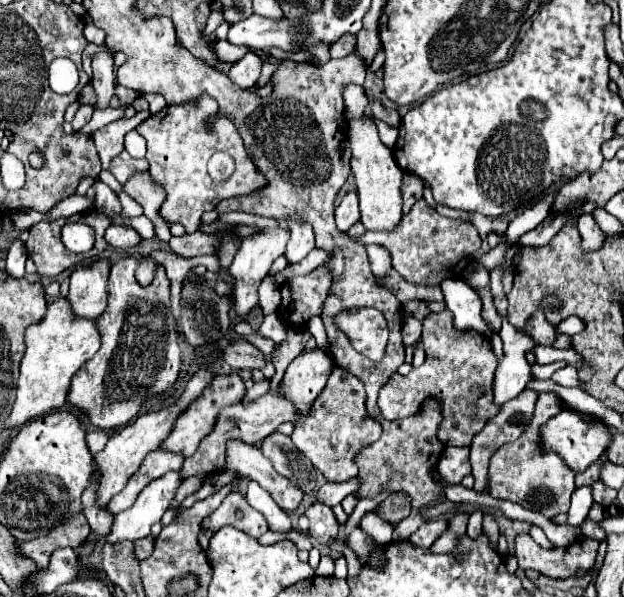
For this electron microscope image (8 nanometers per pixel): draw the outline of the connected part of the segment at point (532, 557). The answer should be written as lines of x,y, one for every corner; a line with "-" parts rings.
528,534
516,538
516,558
520,570
538,570
544,576
552,578
568,578
574,576
576,570
590,570
596,560
598,542
580,540
568,548
540,548

